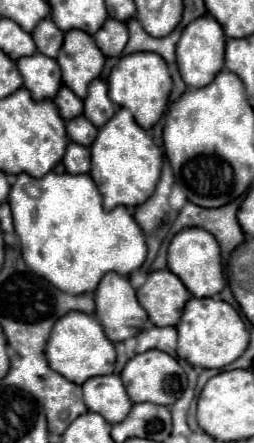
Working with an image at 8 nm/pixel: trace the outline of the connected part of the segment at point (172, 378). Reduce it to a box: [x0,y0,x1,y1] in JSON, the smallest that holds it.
[121,350,187,406]

